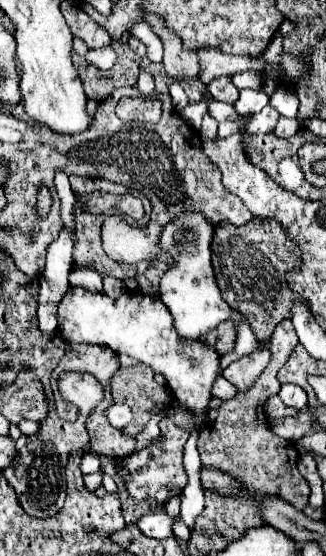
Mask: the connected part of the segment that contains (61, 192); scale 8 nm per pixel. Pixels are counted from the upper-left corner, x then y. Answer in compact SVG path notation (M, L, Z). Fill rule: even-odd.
M58 170L56 176L54 176L54 186L56 186L56 192L60 196L60 216L62 216L62 230L60 230L60 236L56 242L52 242L48 246L48 256L46 256L46 270L42 272L42 284L40 284L40 304L38 304L38 320L40 320L40 328L44 328L44 332L54 332L56 326L58 326L58 320L56 320L56 312L58 312L58 302L62 300L62 294L66 294L66 290L70 288L68 284L68 274L70 274L70 268L72 268L72 248L74 248L74 240L76 238L76 224L74 224L74 212L72 212L72 206L76 204L76 198L72 198L72 188L70 188L70 182L68 182L68 174Z

